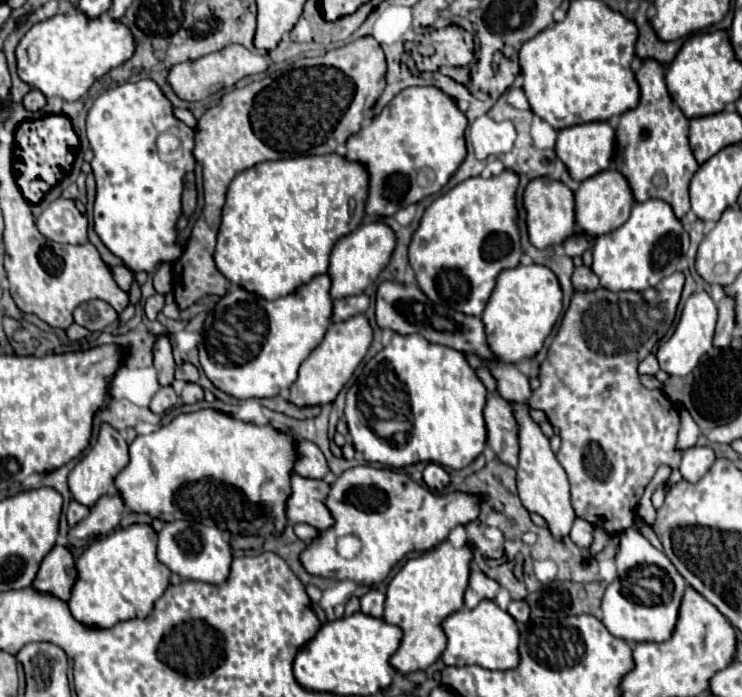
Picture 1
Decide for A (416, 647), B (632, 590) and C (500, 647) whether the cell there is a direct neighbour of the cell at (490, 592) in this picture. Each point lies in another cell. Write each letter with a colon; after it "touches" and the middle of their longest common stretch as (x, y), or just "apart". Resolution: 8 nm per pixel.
A: touches (466, 586)
B: apart
C: touches (477, 603)

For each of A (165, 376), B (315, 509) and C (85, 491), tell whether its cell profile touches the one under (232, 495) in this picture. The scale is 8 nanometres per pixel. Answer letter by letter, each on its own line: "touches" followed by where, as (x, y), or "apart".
A: apart
B: touches (287, 499)
C: touches (122, 468)

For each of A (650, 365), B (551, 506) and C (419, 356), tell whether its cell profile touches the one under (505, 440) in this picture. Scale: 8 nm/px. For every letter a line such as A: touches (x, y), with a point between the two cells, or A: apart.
A: apart
B: touches (517, 433)
C: touches (484, 422)

